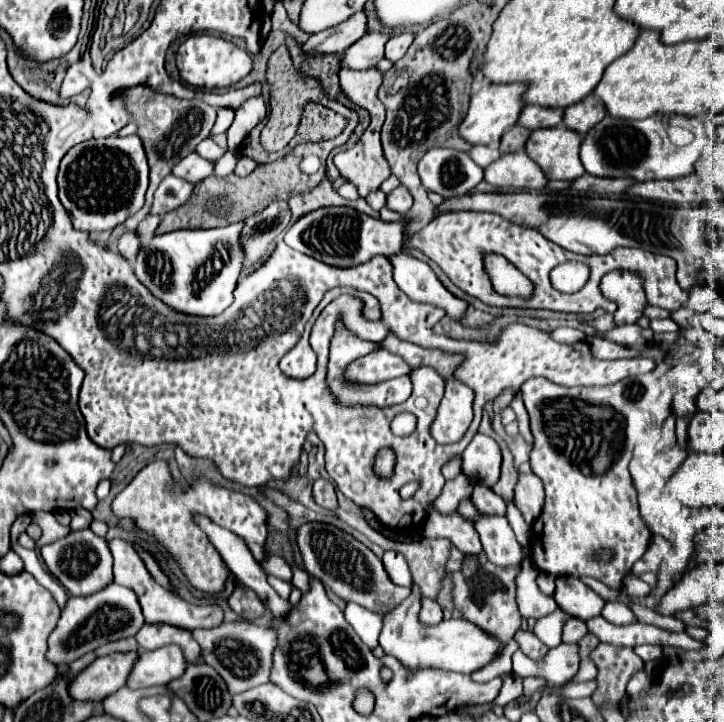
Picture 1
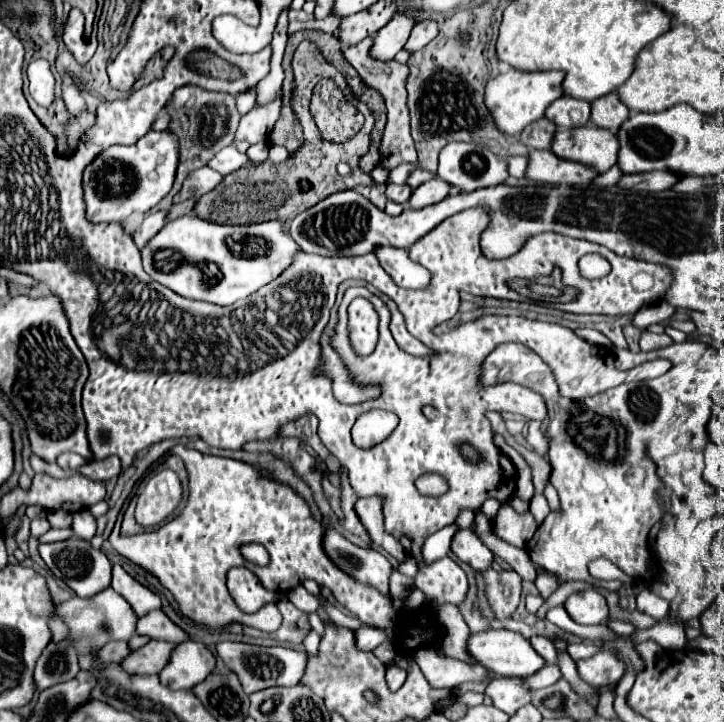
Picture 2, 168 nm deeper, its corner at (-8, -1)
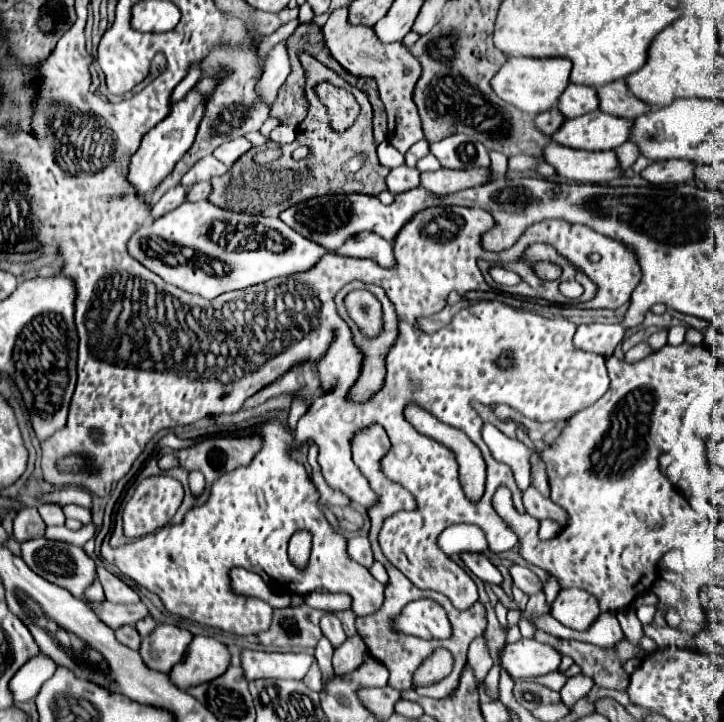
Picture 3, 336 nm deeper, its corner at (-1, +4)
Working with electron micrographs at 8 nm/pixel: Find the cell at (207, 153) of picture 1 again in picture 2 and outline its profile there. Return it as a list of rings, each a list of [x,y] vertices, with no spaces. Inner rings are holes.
[[[281,95],[267,105],[255,105],[247,115],[243,115],[235,139],[237,141],[245,139],[251,145],[267,139],[275,121],[279,119],[279,113],[281,113]]]

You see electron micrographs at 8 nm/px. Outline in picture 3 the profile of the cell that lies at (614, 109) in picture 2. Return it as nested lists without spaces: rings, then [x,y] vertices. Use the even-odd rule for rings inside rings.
[[[616,80],[606,86],[600,86],[598,94],[600,94],[600,110],[618,118],[634,120],[638,114],[644,114],[650,110],[646,102],[634,98],[628,92],[624,80]]]

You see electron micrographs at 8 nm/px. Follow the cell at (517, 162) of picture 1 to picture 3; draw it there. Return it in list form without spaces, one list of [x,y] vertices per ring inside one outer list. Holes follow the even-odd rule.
[[[550,142],[542,150],[542,156],[556,170],[558,176],[570,182],[602,184],[620,178],[620,168],[614,150],[588,152],[588,150],[574,150]]]

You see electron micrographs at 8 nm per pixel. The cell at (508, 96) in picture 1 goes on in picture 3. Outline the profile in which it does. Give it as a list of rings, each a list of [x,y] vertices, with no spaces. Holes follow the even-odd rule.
[[[508,58],[504,66],[496,72],[490,86],[498,98],[524,110],[528,114],[540,114],[558,104],[560,94],[568,86],[572,64],[566,58]]]

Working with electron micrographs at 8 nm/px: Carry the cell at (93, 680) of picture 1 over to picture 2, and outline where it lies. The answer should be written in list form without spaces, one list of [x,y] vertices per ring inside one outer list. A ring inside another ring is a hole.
[[[151,639],[147,645],[139,647],[139,651],[133,651],[123,661],[123,667],[127,667],[127,671],[135,671],[137,675],[157,675],[169,663],[175,647],[175,643]]]

